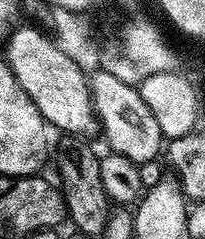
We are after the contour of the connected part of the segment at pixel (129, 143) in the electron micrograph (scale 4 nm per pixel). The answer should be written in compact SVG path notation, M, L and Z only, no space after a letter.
M104 69L88 79L90 85L90 100L94 103L94 114L100 128L100 135L106 138L111 152L128 157L128 161L136 164L152 162L164 151L164 140L160 133L160 125L156 125L156 117L148 110L148 105L140 97L137 86L120 81L120 77L112 77Z

